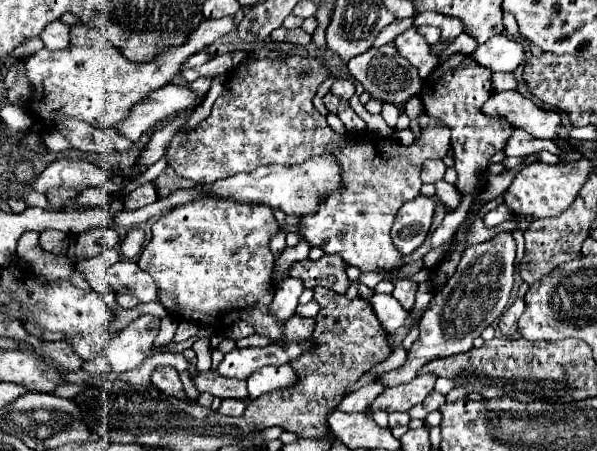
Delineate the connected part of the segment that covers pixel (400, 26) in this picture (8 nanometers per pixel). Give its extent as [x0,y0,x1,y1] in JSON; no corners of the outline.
[372,17,414,49]

